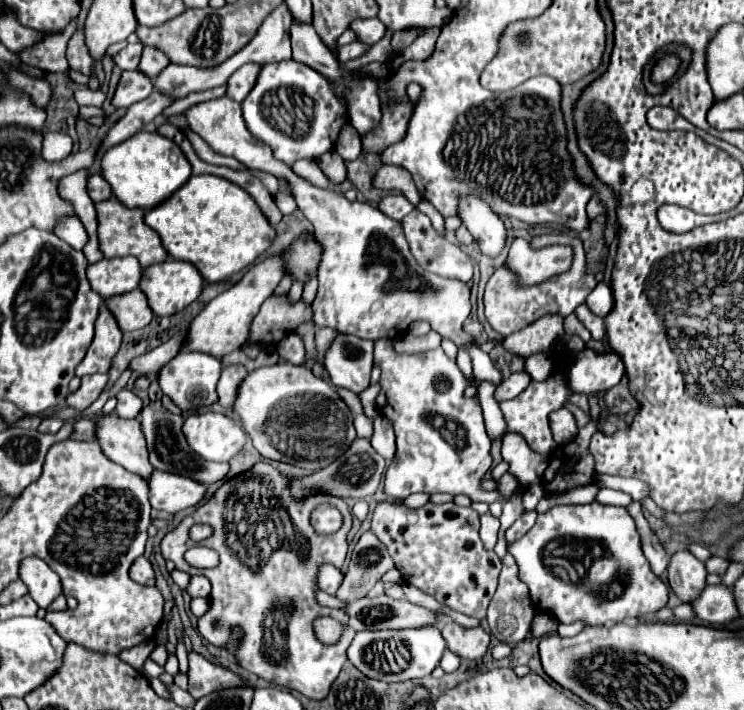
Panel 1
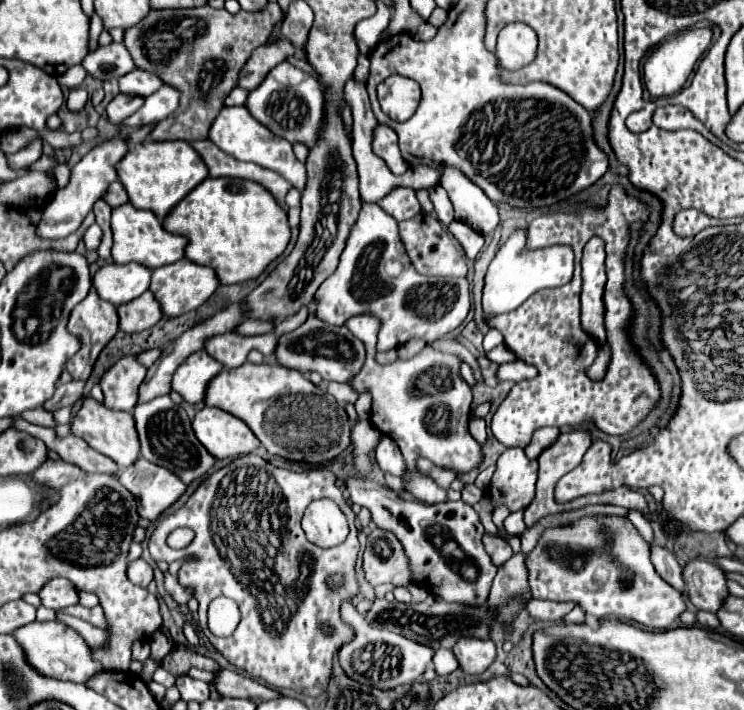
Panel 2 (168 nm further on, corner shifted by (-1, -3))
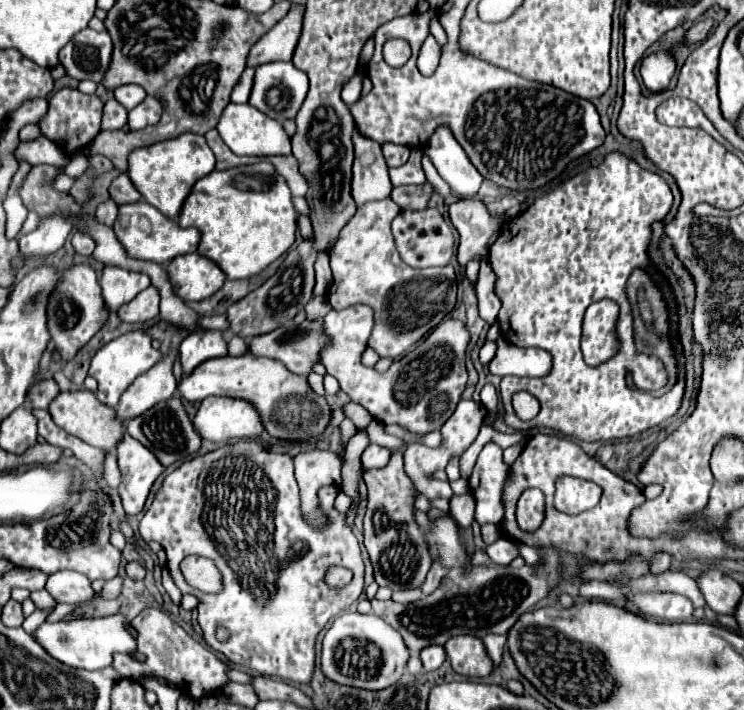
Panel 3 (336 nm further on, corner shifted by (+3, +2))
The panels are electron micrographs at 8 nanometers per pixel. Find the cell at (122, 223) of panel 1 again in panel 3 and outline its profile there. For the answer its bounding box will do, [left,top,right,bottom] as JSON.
[114,200,200,264]

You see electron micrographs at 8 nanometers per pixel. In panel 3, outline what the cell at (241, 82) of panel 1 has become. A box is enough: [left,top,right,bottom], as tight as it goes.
[248,6,304,66]

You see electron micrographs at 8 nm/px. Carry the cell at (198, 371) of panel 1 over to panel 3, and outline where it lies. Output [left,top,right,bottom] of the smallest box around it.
[180,328,228,374]

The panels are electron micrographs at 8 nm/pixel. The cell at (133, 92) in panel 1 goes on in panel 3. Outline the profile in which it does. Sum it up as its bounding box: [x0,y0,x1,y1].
[102,98,126,130]

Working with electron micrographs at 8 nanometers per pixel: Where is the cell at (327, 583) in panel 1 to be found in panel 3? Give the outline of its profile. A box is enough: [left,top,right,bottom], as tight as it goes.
[320,612,410,690]

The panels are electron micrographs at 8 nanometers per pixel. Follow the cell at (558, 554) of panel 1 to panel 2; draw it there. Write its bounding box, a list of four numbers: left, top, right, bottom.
[526,515,686,629]

